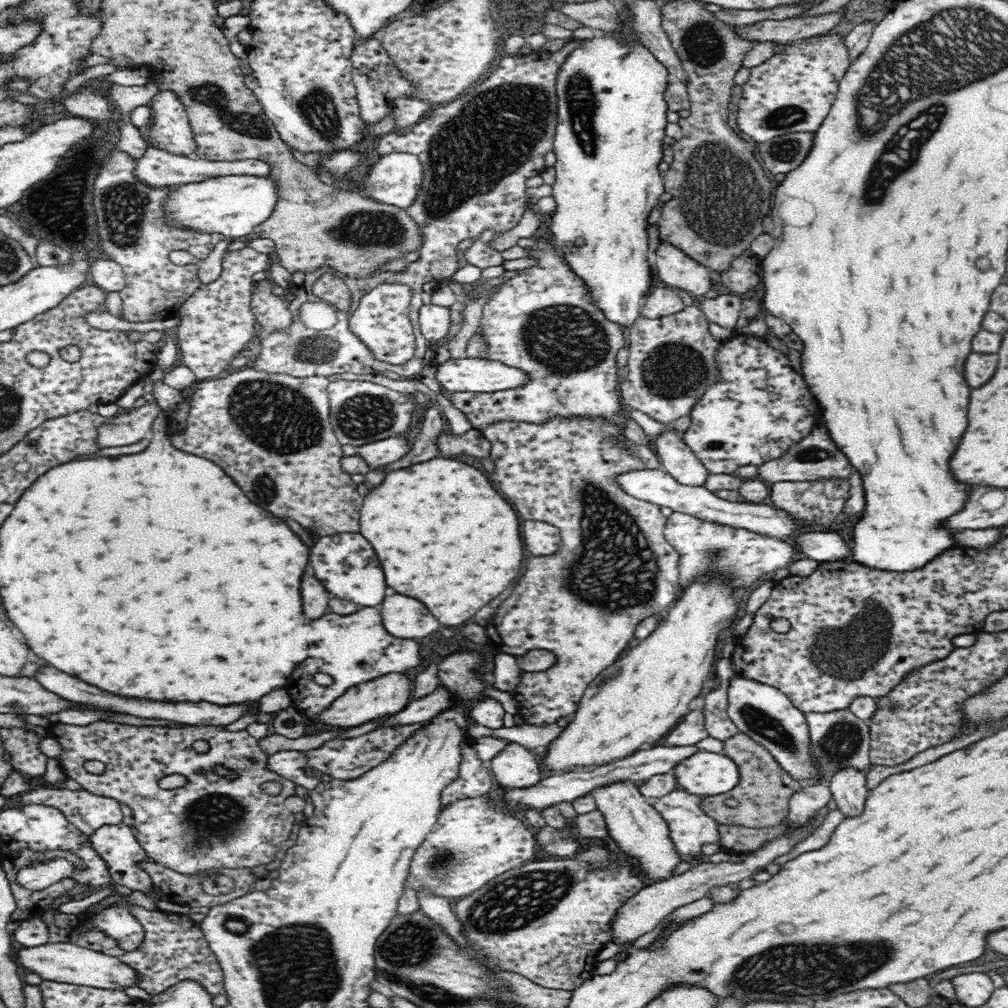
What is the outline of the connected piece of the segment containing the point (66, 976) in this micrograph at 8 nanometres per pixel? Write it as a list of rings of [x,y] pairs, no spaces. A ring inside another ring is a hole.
[[[73,941],[47,943],[33,948],[24,947],[18,952],[18,962],[24,968],[39,974],[44,981],[56,981],[78,986],[102,987],[106,990],[125,990],[137,986],[136,972],[118,958],[78,946]]]

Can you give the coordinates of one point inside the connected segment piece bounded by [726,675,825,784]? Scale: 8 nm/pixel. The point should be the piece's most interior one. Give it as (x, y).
(764, 713)

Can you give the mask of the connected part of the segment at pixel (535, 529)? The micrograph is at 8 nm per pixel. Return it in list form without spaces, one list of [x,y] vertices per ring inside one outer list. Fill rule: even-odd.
[[[536,521],[522,524],[526,550],[534,556],[548,556],[562,548],[561,534],[556,526]]]

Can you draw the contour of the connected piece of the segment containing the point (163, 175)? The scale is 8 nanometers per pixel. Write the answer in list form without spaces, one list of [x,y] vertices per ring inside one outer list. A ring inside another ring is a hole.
[[[150,144],[144,156],[137,160],[134,175],[144,181],[150,187],[179,187],[189,183],[203,182],[211,177],[250,175],[254,177],[266,177],[271,172],[271,165],[258,159],[246,159],[234,162],[209,161],[195,157],[183,157],[182,155],[160,149],[155,144]]]

